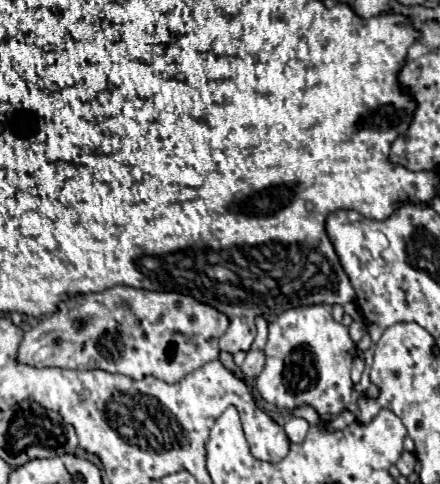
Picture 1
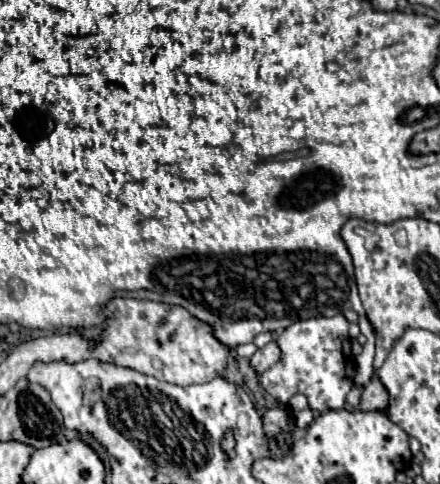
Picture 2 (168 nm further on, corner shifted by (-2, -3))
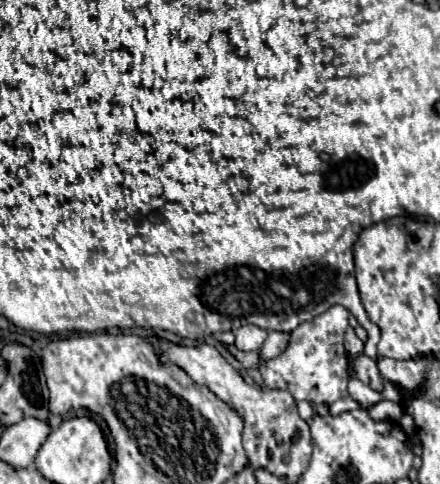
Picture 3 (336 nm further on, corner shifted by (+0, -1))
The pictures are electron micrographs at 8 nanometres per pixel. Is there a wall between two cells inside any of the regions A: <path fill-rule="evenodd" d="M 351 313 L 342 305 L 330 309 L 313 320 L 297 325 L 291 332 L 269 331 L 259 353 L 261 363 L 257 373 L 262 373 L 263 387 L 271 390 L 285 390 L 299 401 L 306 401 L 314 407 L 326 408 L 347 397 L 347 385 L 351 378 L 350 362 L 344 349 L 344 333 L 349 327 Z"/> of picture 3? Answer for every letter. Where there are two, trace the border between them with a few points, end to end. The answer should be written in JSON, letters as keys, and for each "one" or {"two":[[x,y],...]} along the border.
{"A":{"two":[[290,332],[289,340],[282,352],[277,356],[261,360]]}}

